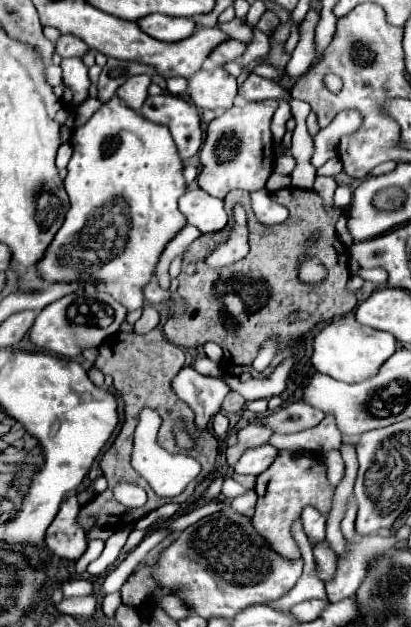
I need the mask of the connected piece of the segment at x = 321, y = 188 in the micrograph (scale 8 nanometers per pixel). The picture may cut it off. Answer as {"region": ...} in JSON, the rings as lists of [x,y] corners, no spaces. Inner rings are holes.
{"region":[[[316,177],[314,191],[324,199],[324,205],[330,209],[332,207],[332,191],[336,189],[334,177]]]}

